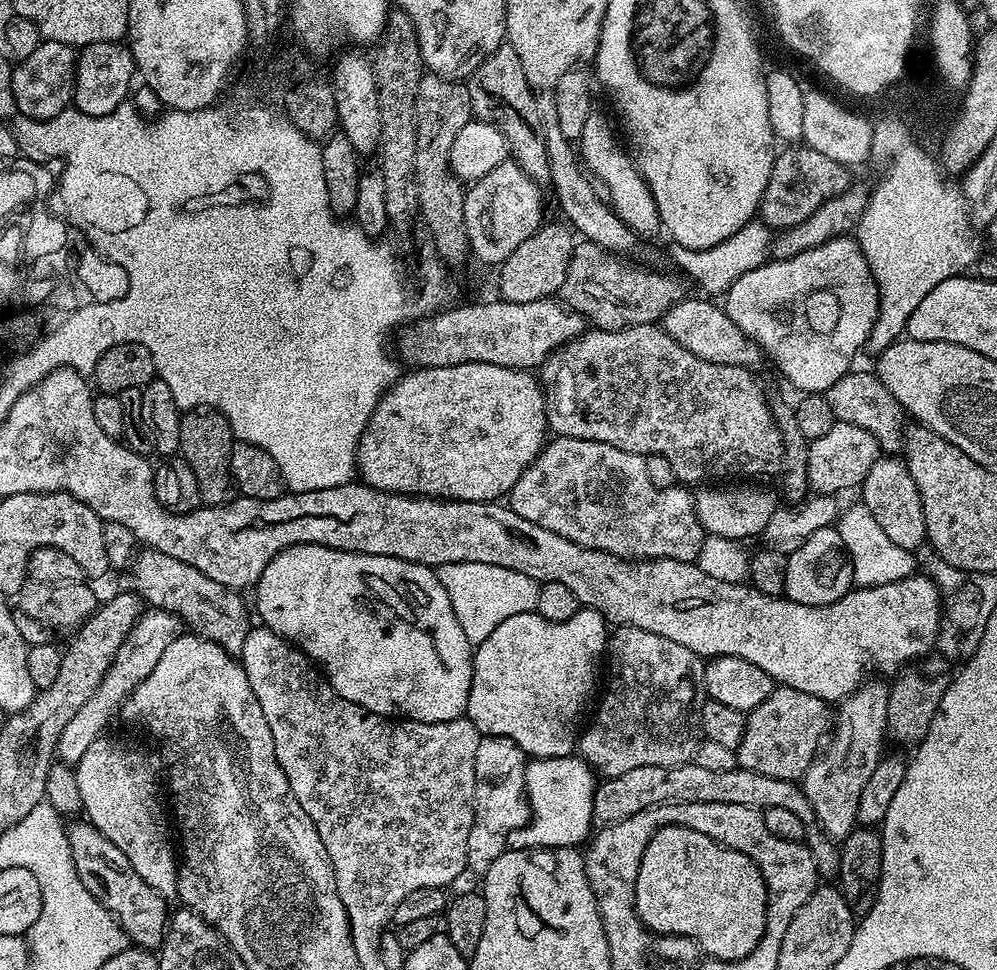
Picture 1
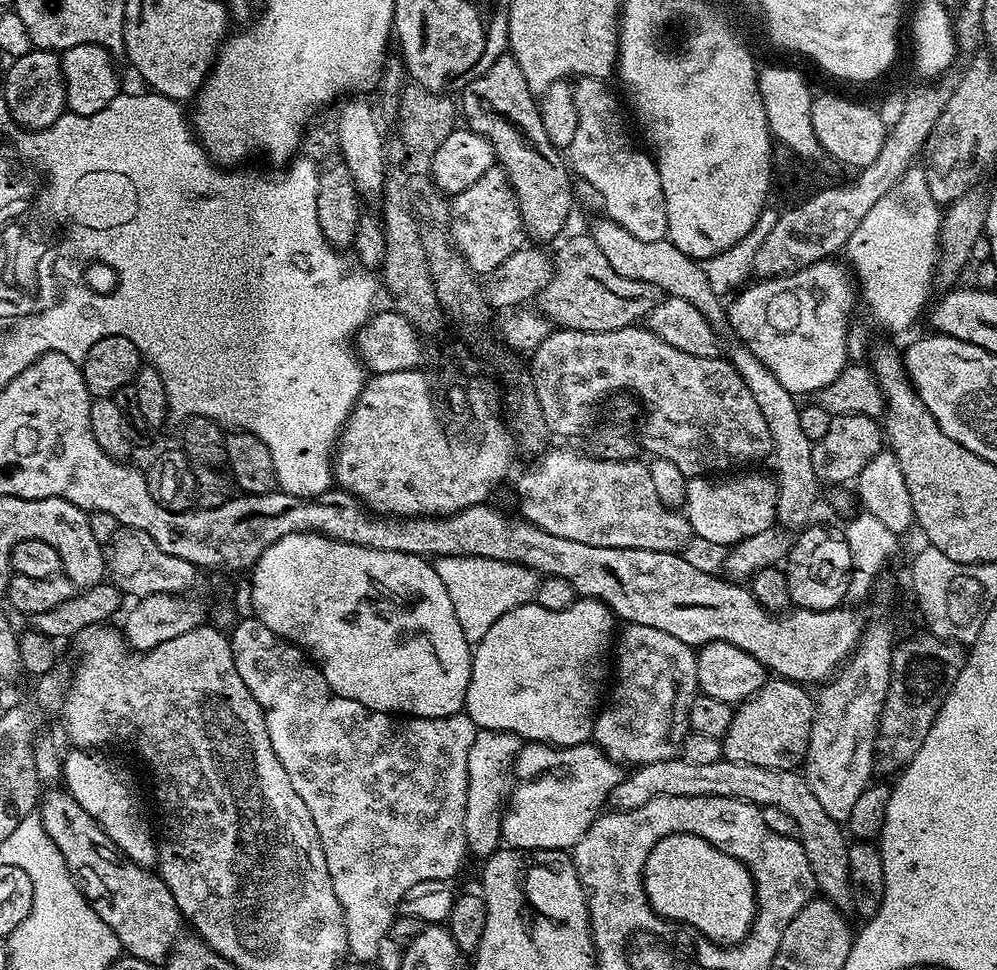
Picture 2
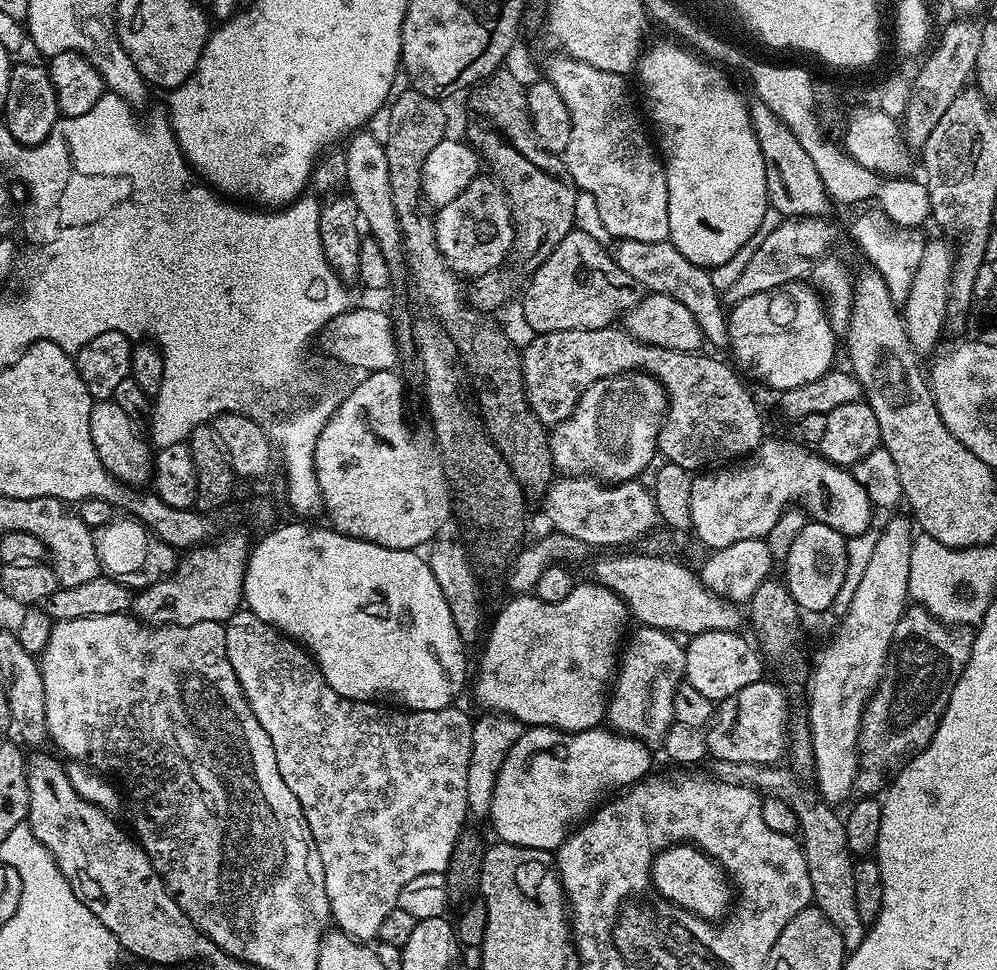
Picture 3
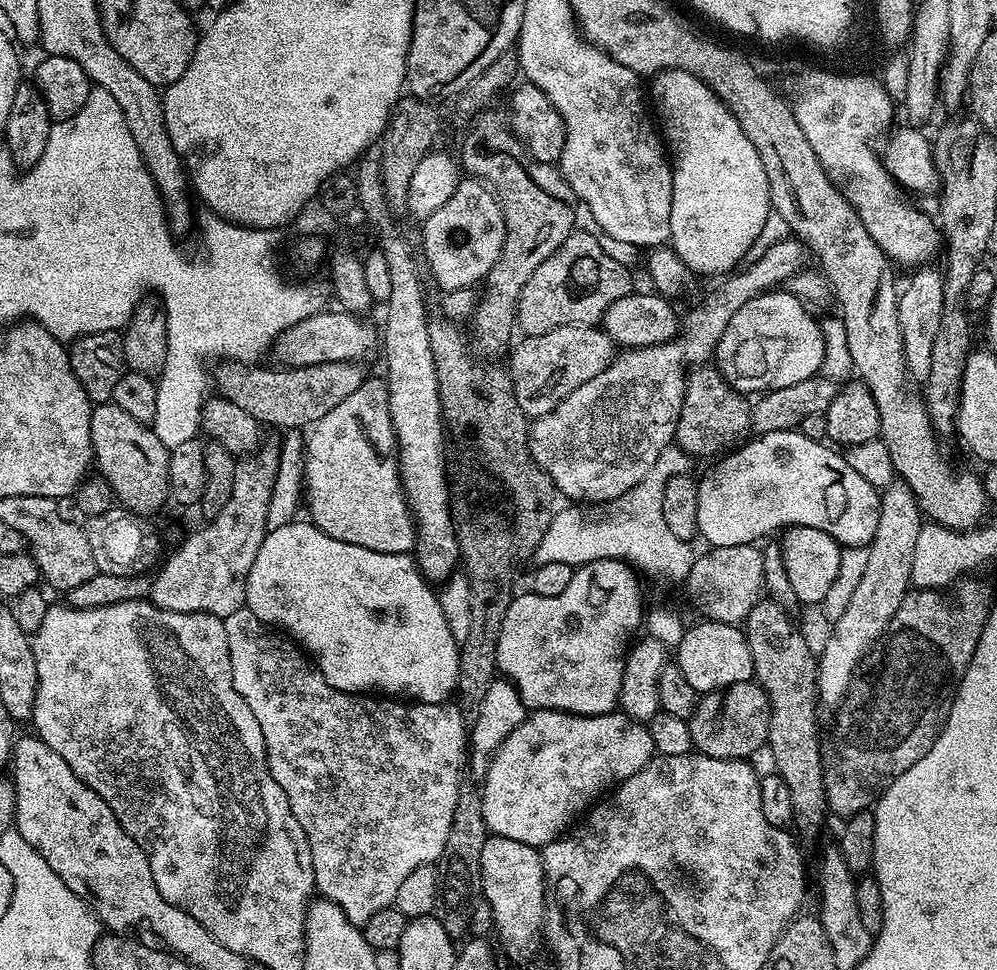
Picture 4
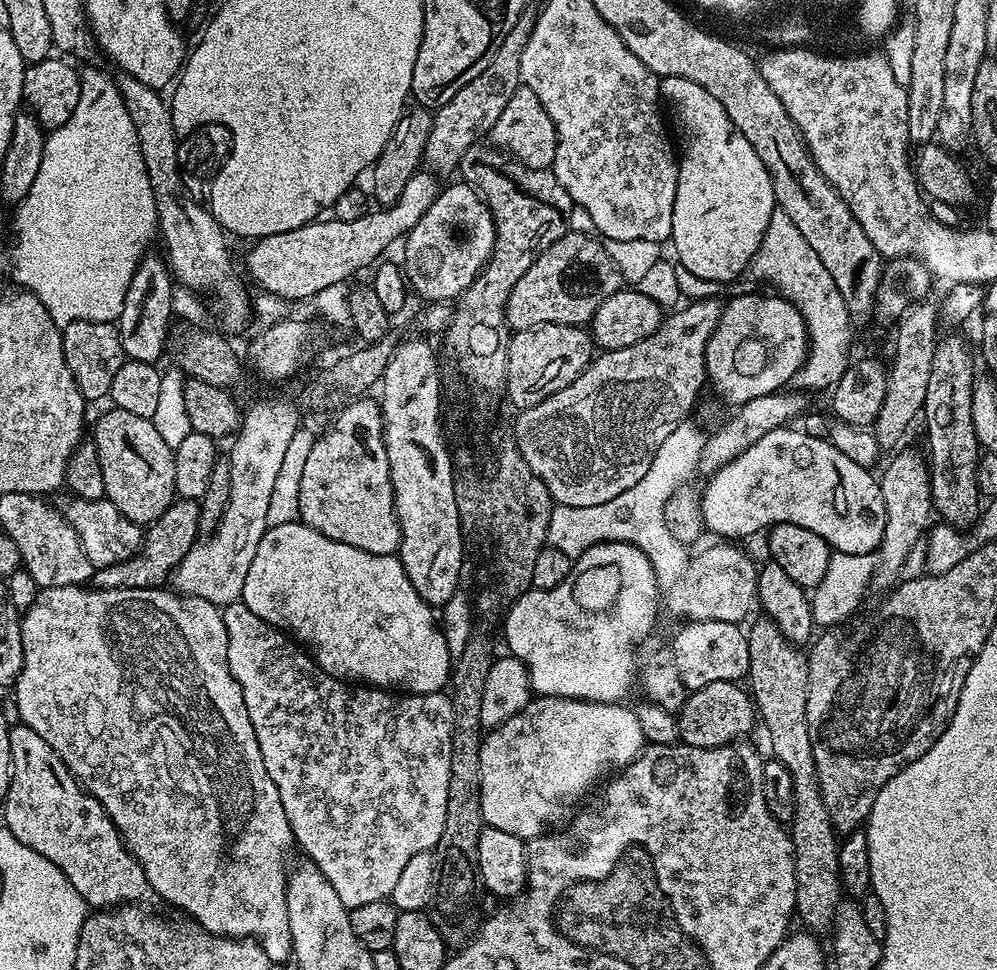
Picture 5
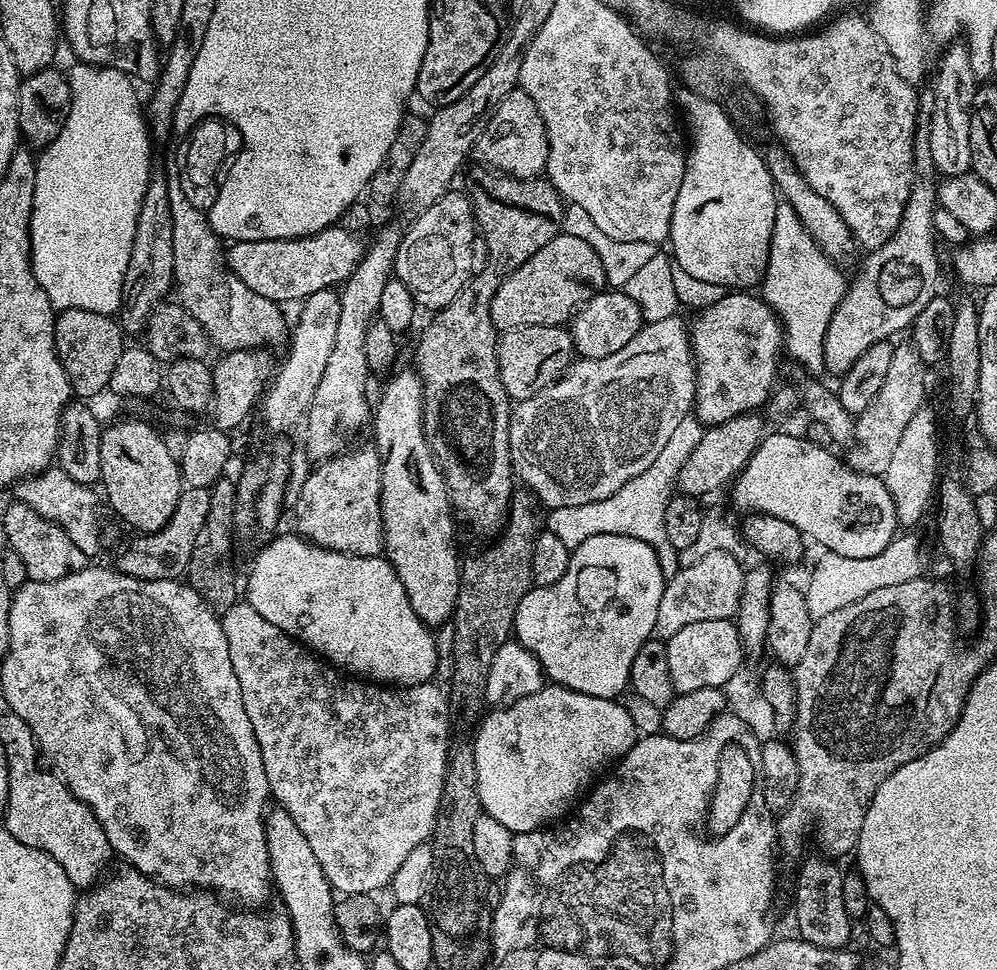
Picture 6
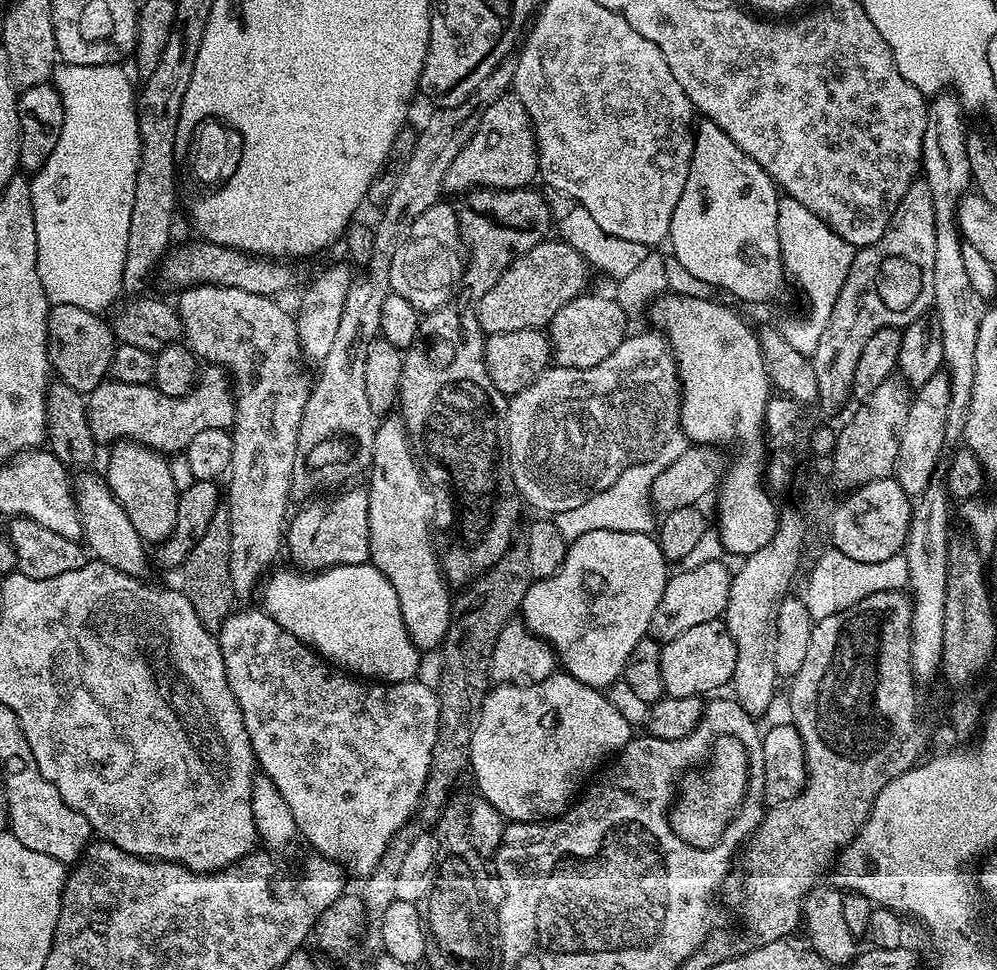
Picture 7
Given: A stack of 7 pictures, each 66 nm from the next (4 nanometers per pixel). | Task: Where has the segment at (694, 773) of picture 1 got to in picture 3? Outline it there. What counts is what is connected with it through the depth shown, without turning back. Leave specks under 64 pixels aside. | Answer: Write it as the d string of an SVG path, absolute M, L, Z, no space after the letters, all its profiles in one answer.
M715 761L715 779L728 784L746 784L763 793L764 796L782 798L794 810L800 823L799 835L806 858L806 870L810 870L810 886L815 907L830 918L834 930L841 935L845 949L857 948L864 940L866 925L858 918L858 905L854 899L854 857L848 849L846 830L841 813L833 805L821 800L820 793L808 788L803 779L788 766L769 766L767 764L743 764L742 762Z

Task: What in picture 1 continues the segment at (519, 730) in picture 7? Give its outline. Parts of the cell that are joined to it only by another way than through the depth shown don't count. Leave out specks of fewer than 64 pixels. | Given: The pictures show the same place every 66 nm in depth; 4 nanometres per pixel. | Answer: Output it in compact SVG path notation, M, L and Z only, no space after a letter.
M579 755L529 759L524 770L524 794L528 798L530 819L523 828L510 833L508 848L551 850L583 845L594 828L592 811L597 783L597 773Z

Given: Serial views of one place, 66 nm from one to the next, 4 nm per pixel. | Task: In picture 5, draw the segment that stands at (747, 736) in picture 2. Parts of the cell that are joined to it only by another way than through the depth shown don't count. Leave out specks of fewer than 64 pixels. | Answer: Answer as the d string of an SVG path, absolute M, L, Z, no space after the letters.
M727 680L710 682L710 686L689 691L688 700L682 706L678 719L683 743L699 748L722 748L744 738L739 736L746 735L752 723L757 723L758 713L751 695L737 681Z

